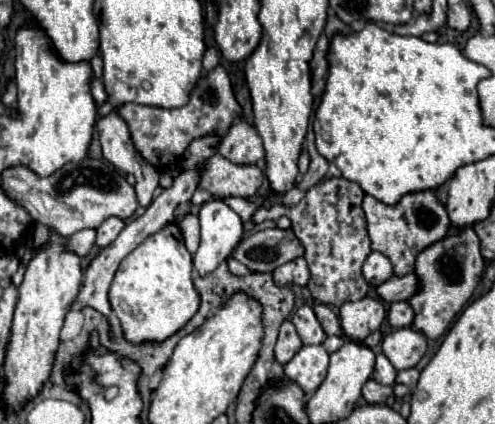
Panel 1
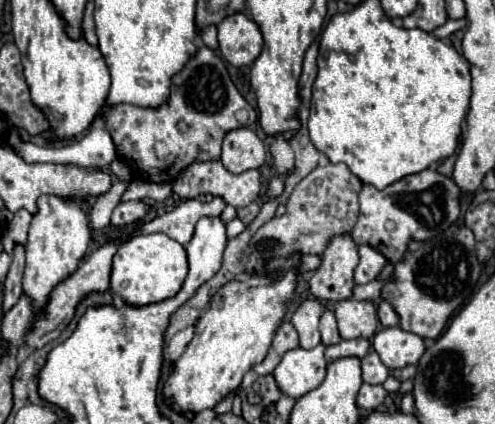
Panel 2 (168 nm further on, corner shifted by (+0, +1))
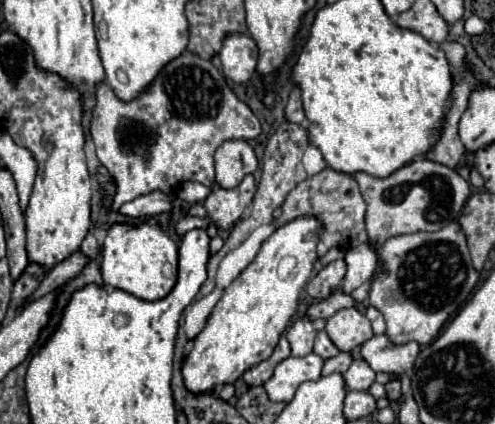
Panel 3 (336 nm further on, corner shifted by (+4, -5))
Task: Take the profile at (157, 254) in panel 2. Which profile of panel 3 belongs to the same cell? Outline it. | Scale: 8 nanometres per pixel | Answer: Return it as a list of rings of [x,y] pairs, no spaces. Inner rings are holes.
[[[144,221],[138,227],[114,225],[102,247],[102,279],[104,285],[122,289],[144,301],[164,299],[178,279],[178,247],[160,231],[156,221]]]

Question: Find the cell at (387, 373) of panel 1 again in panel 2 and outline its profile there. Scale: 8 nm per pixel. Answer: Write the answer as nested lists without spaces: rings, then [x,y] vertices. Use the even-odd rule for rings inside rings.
[[[370,351],[366,357],[362,357],[360,365],[362,365],[362,379],[370,385],[380,385],[390,375],[388,367],[380,361],[376,351]]]

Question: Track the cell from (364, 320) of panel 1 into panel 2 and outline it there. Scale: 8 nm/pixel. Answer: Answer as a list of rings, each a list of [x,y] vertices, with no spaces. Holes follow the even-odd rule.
[[[338,301],[334,307],[334,315],[338,321],[338,331],[342,339],[364,337],[370,339],[378,327],[376,307],[370,301]]]

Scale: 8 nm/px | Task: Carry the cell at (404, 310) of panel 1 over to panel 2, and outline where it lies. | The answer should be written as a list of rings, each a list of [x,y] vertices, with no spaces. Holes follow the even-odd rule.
[[[380,301],[380,303],[378,303],[378,319],[380,319],[382,327],[398,325],[398,315],[396,315],[396,311],[392,309],[392,305],[386,303],[386,301]]]

